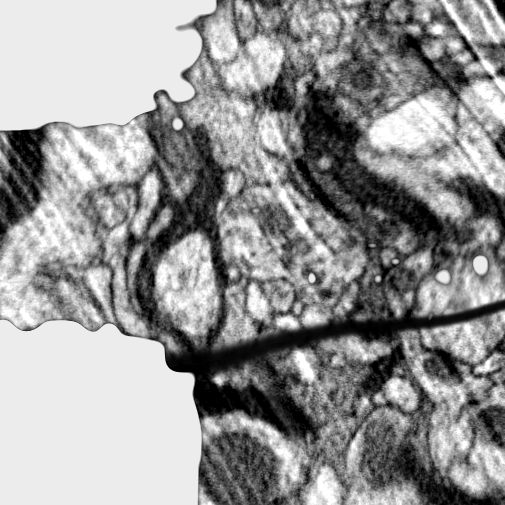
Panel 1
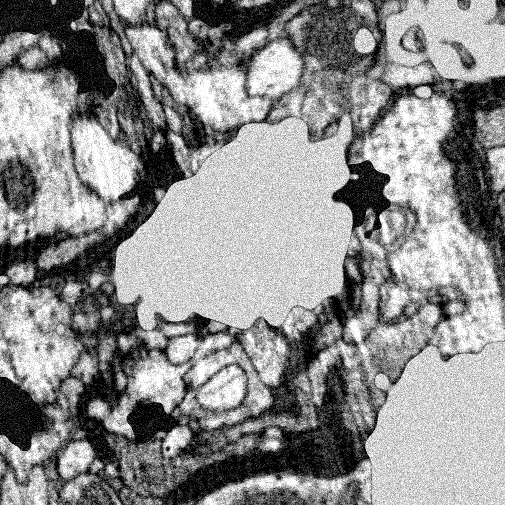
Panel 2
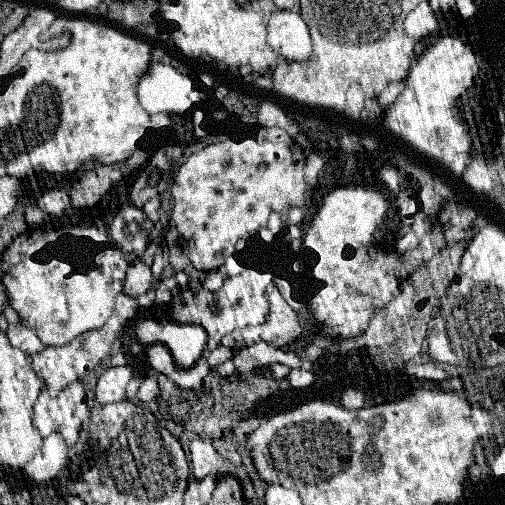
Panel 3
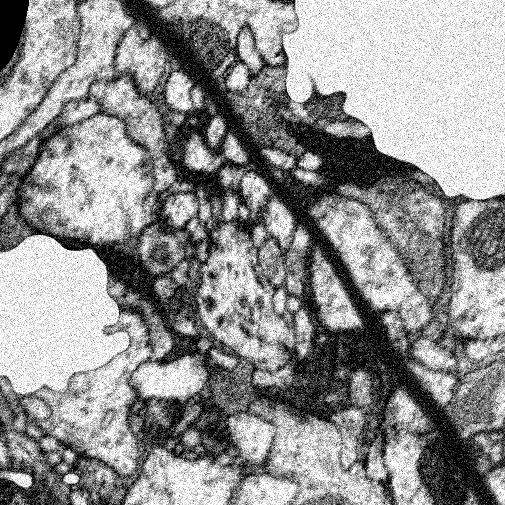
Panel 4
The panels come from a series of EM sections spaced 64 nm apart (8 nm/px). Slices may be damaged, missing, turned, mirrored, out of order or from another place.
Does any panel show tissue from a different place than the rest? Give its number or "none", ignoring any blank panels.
none

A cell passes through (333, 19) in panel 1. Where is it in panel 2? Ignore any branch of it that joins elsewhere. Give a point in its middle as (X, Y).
(216, 95)

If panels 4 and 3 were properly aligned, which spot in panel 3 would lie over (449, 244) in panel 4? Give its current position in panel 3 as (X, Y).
(436, 315)

